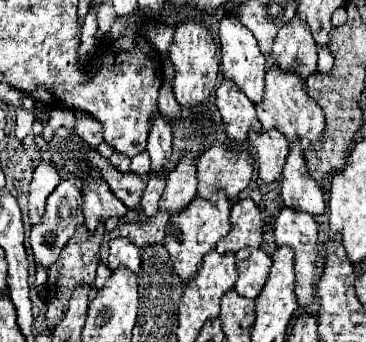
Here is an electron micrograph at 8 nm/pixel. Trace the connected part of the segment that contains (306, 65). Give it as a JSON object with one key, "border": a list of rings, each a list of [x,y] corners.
{"border":[[[301,19],[287,23],[283,31],[275,37],[273,59],[283,71],[293,71],[299,79],[307,79],[317,69],[317,47]]]}

